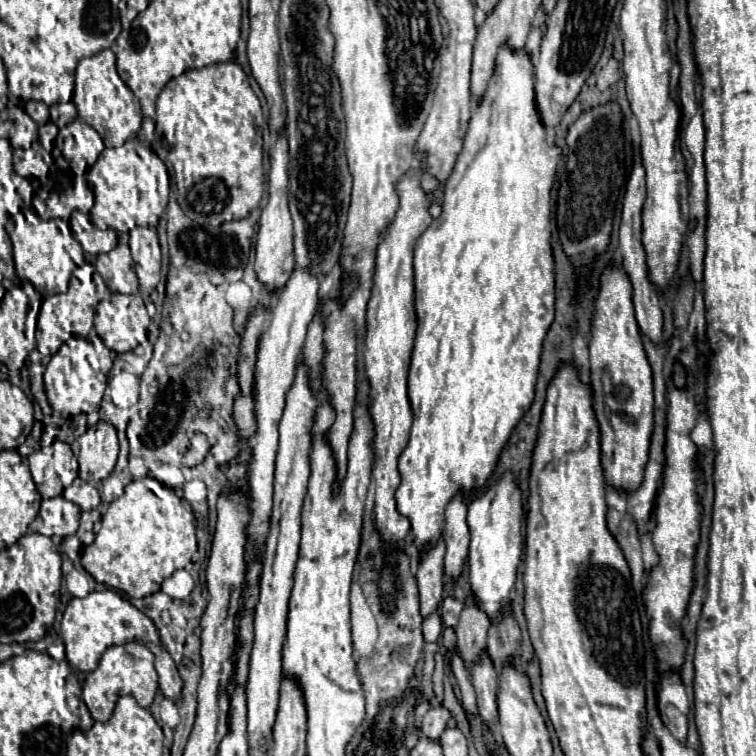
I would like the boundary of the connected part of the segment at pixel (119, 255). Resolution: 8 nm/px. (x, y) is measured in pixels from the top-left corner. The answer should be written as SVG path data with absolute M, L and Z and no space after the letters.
M116 245L110 253L98 255L96 271L112 293L138 293L138 277L128 245Z

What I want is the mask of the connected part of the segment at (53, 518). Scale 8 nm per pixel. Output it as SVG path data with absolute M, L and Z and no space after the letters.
M62 495L44 499L40 504L38 517L30 523L30 531L46 537L74 535L78 529L76 515L80 521L80 509L74 503L66 501Z

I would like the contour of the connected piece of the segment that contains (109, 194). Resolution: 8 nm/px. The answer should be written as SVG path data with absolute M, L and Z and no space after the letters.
M128 139L122 147L104 149L98 161L90 167L86 174L88 185L94 191L94 207L90 211L90 219L98 229L114 229L127 232L134 228L154 227L162 217L168 203L168 169L164 161L138 139Z

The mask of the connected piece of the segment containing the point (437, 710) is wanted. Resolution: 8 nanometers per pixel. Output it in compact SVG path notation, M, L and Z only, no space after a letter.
M442 705L432 707L422 719L422 735L428 737L430 741L438 741L440 735L444 733L444 729L446 729L448 719L450 719L448 709L444 709Z

